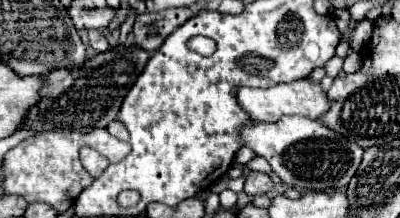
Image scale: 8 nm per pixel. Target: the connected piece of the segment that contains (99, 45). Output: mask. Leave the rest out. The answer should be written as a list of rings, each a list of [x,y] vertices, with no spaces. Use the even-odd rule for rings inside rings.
[[[97,29],[88,30],[88,43],[98,53],[105,52],[110,48],[106,37]]]

